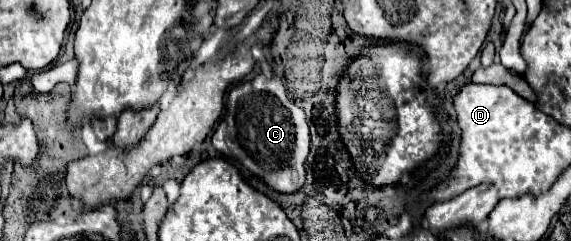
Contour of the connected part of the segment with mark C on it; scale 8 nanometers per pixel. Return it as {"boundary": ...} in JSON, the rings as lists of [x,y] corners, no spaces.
{"boundary":[[[259,73],[255,79],[243,81],[243,83],[239,83],[239,87],[231,89],[231,93],[227,97],[225,115],[219,121],[219,125],[215,127],[211,143],[223,155],[227,155],[231,159],[239,159],[241,165],[245,165],[251,173],[263,177],[263,181],[275,191],[295,193],[305,183],[305,163],[307,163],[309,143],[311,143],[309,127],[305,123],[303,109],[299,109],[295,105],[295,101],[289,97],[289,91],[285,89],[285,83],[277,75],[273,75],[273,79],[265,79],[265,75]]]}

